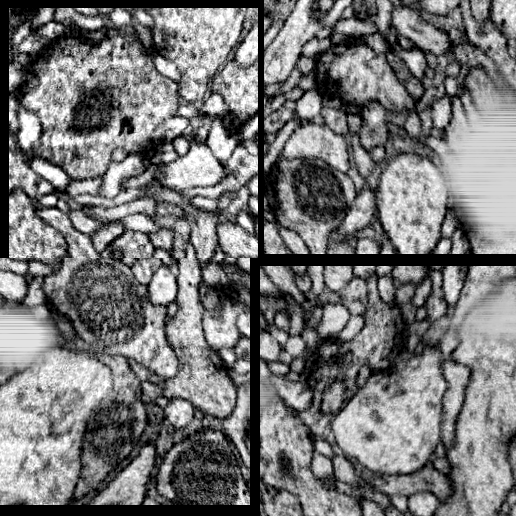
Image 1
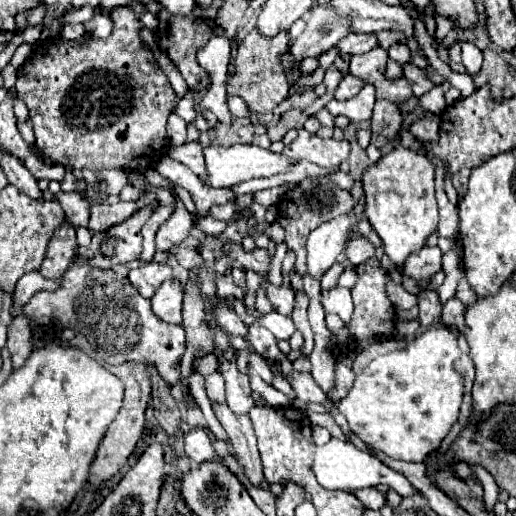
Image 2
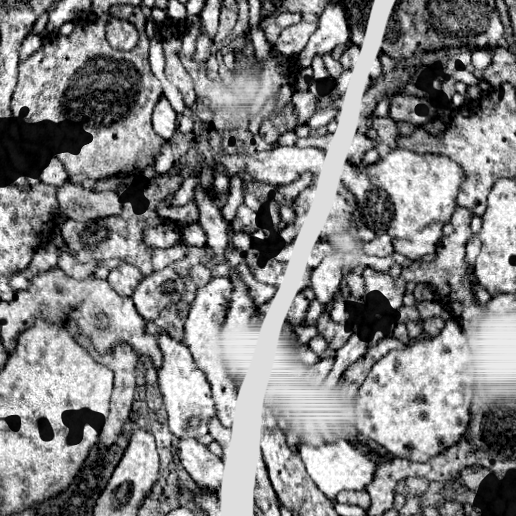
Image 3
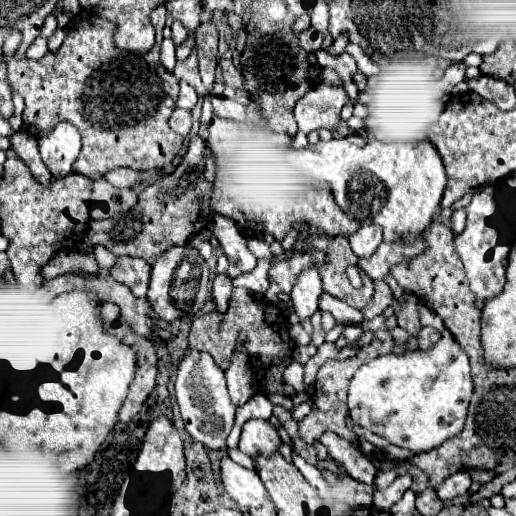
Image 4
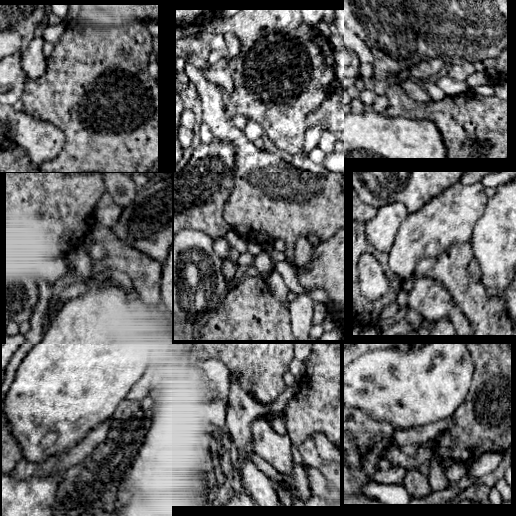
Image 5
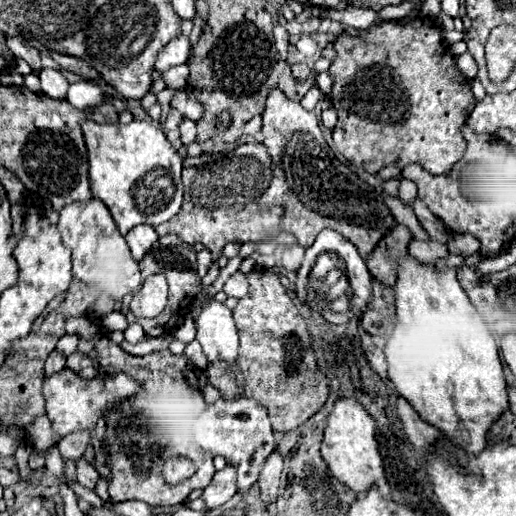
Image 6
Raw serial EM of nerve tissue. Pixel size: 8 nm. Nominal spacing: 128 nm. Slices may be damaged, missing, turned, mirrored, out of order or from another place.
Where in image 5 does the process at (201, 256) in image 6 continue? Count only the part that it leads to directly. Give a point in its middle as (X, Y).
(303, 249)

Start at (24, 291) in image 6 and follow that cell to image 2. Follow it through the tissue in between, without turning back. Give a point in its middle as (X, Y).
(515, 201)

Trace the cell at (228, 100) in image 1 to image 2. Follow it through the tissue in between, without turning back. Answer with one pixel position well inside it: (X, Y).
(258, 77)

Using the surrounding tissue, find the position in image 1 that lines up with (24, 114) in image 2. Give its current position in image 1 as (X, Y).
(32, 120)

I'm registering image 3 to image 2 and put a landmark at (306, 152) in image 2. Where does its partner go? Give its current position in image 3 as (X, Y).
(295, 154)

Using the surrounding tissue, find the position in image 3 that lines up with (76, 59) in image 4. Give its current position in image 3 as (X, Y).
(74, 52)

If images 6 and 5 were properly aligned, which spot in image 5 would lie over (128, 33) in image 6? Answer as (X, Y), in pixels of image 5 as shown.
(380, 26)

